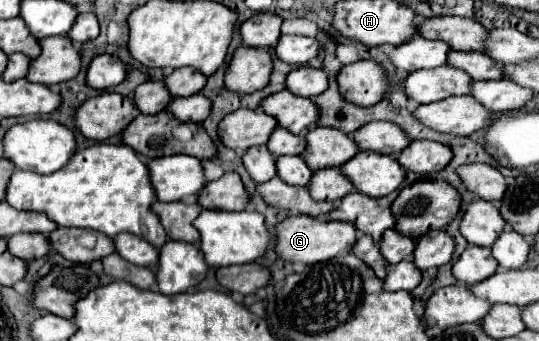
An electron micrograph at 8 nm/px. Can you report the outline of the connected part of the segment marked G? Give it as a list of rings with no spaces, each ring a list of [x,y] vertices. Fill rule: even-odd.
[[[290,216],[276,226],[276,232],[278,232],[278,246],[276,246],[278,256],[288,262],[304,262],[304,264],[324,262],[328,258],[334,258],[336,254],[350,252],[358,240],[358,230],[350,222],[334,222],[320,218],[316,220],[312,216]]]

